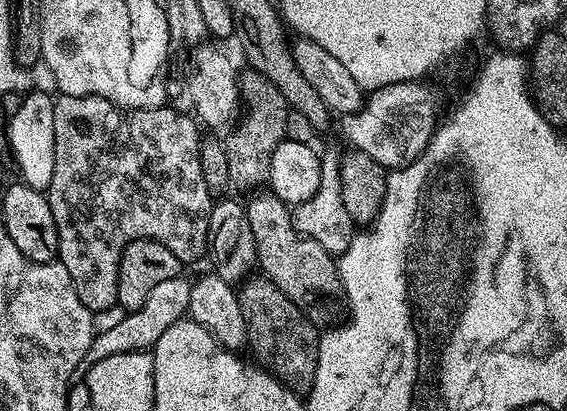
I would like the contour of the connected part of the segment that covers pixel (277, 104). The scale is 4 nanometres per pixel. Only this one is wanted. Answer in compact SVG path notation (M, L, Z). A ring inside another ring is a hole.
M253 69L243 70L240 75L240 103L244 110L233 124L230 136L225 136L224 144L227 153L228 173L231 184L245 193L267 182L270 178L272 153L286 139L288 113L292 108L286 104L284 93L268 77ZM254 187L254 188L253 188Z

